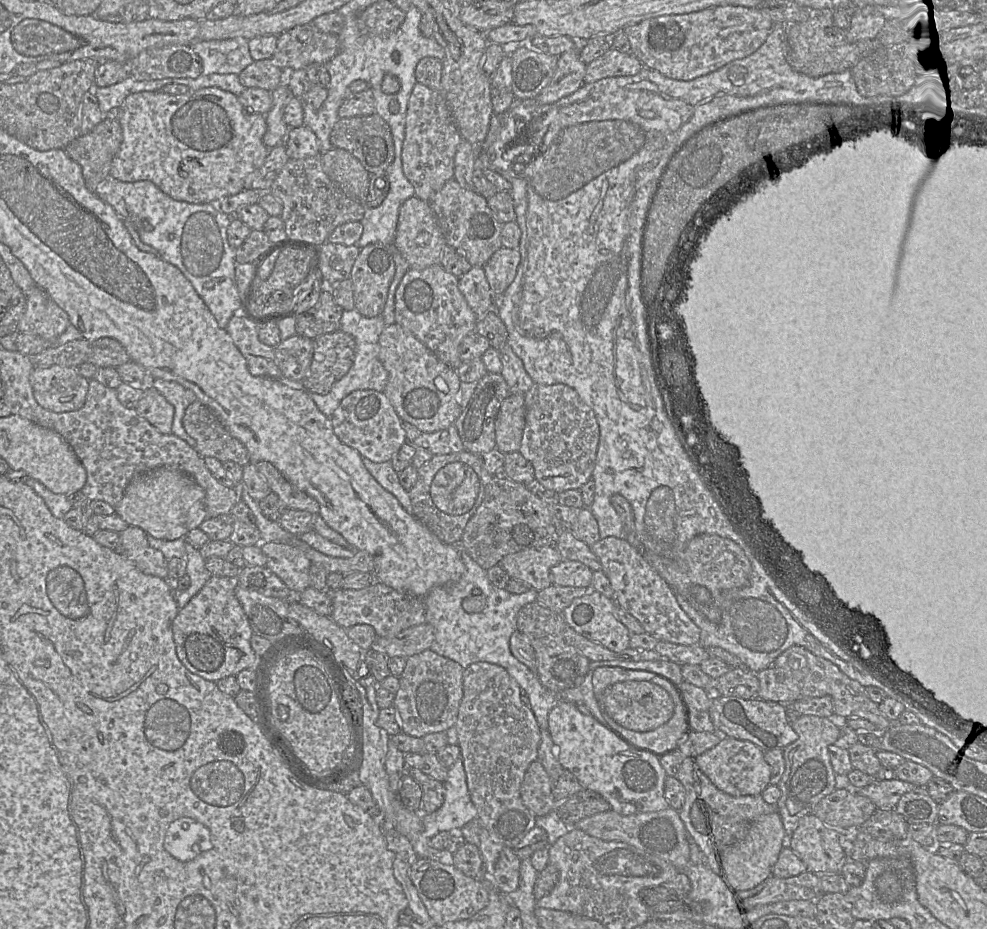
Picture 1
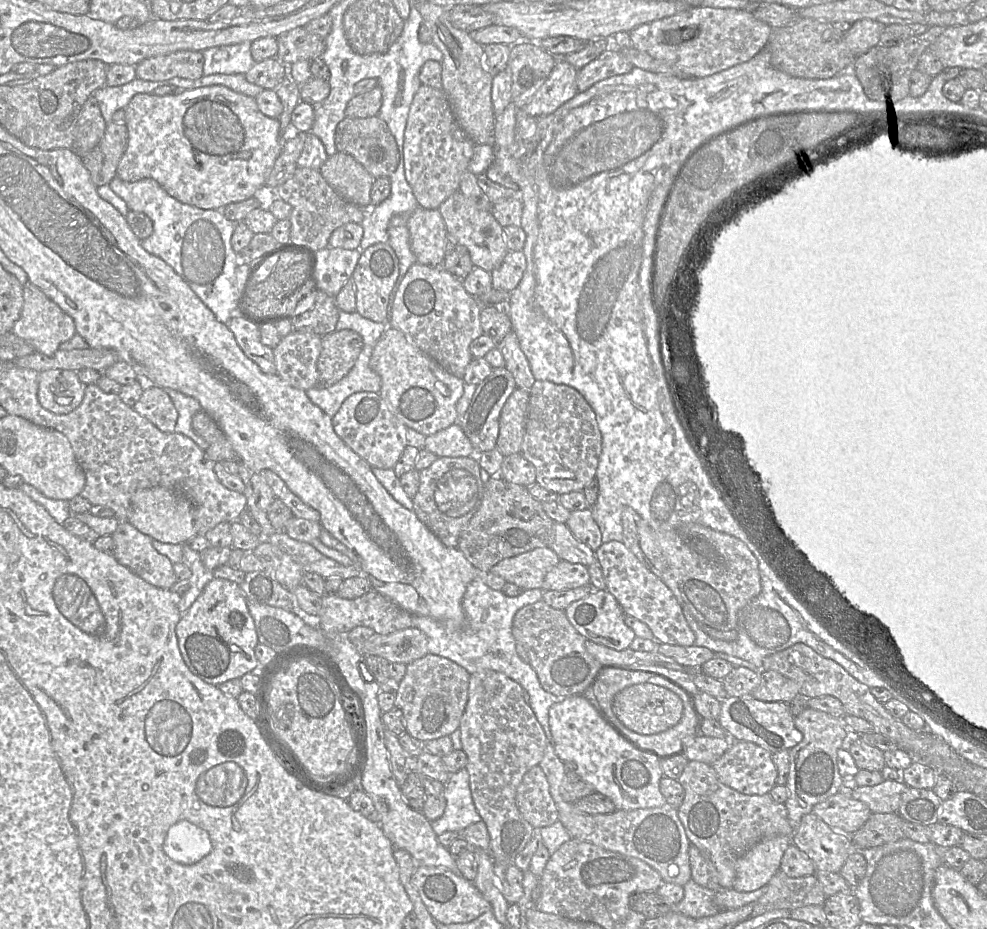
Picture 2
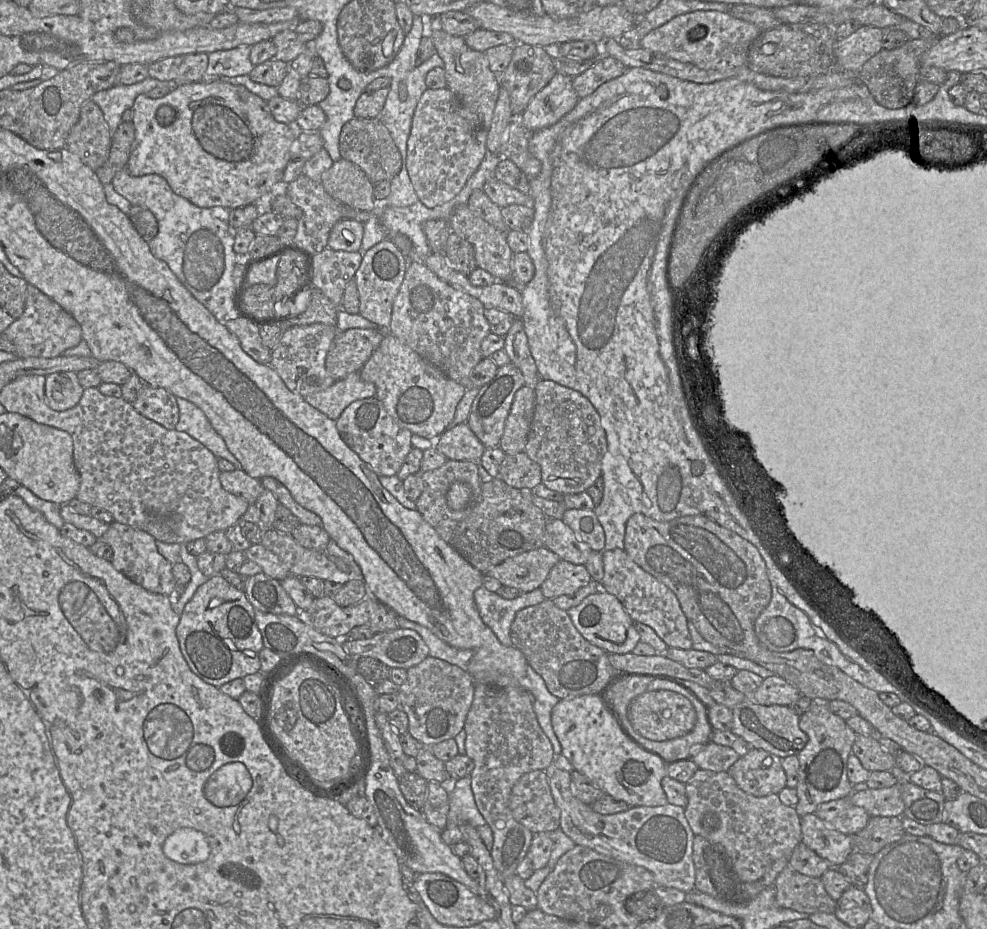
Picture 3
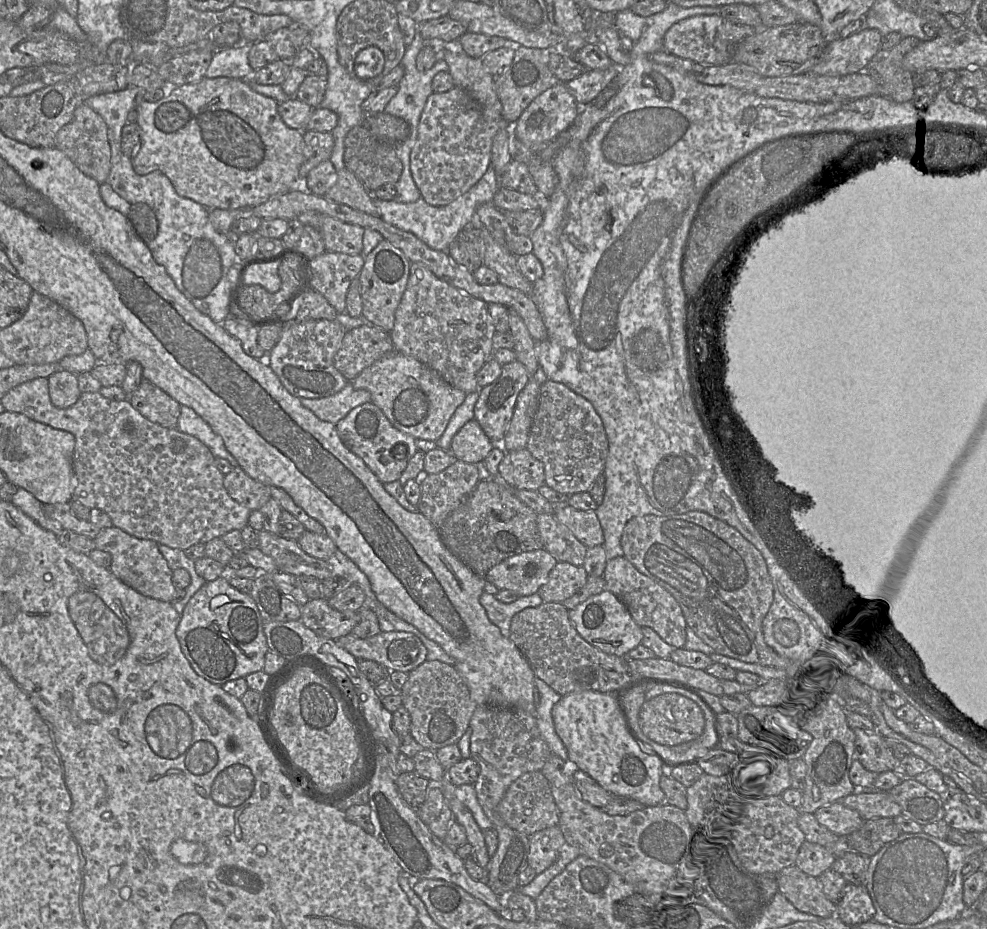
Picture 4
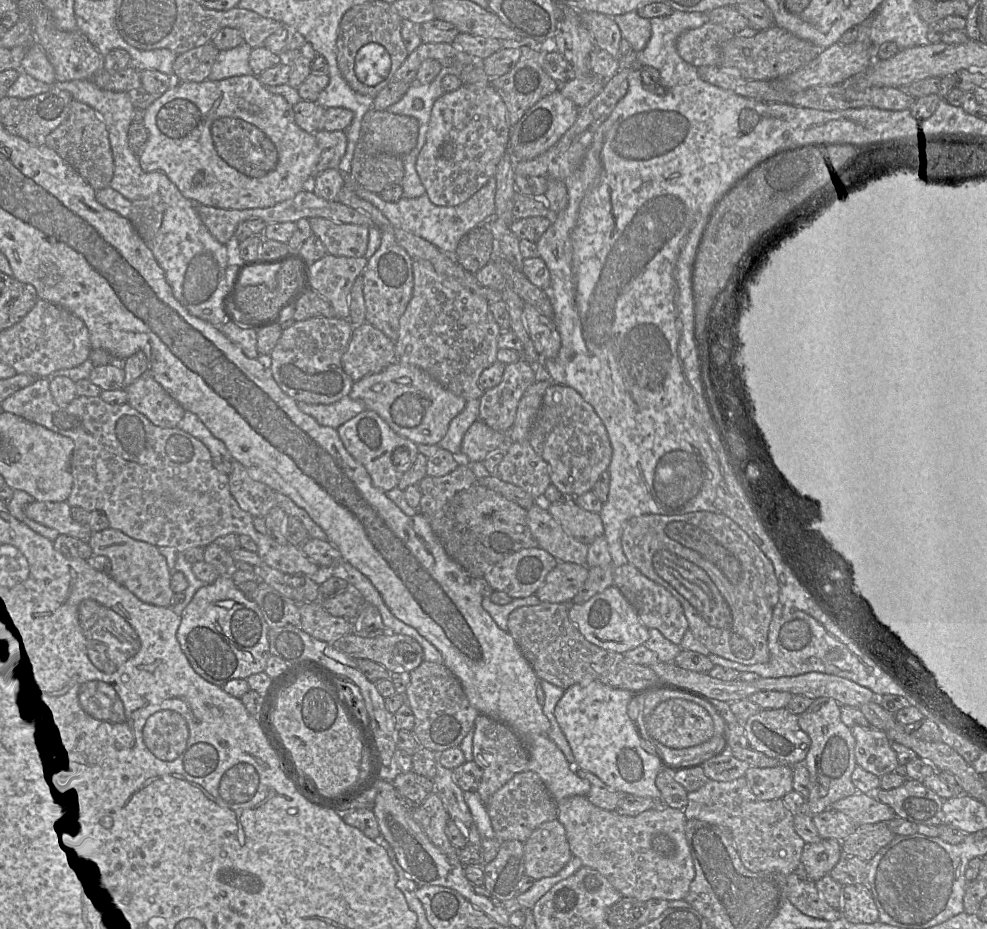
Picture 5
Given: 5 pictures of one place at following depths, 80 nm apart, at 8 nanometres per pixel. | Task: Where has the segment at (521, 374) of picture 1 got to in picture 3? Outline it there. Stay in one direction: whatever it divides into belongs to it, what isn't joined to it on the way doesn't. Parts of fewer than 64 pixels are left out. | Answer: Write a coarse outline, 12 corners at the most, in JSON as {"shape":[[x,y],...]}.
{"shape":[[514,318],[503,350],[523,374],[524,386],[540,380],[521,319]]}

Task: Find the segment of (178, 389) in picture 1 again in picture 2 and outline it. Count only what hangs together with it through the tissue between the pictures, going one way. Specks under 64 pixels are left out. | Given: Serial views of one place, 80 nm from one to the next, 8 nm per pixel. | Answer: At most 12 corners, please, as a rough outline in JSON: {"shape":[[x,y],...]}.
{"shape":[[170,388],[163,389],[178,411],[175,432],[205,452],[209,444],[191,426],[200,403]]}

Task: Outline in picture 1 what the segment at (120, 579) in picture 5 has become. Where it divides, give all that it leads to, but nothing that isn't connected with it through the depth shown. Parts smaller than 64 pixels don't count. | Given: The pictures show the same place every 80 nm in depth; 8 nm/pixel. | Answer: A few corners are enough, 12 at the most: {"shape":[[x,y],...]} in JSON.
{"shape":[[128,526],[120,552],[145,574],[168,579],[168,561],[147,533]]}

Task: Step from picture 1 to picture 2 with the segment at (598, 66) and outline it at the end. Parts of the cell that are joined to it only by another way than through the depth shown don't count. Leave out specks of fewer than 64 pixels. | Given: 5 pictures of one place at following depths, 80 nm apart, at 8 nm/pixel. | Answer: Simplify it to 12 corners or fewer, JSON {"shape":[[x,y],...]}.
{"shape":[[615,46],[578,71],[578,92],[634,66]]}

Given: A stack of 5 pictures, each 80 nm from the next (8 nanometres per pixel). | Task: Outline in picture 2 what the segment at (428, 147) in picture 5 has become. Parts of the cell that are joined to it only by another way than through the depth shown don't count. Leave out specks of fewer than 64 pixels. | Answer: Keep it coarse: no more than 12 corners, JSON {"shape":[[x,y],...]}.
{"shape":[[445,93],[409,110],[405,177],[419,207],[459,190],[474,146]]}

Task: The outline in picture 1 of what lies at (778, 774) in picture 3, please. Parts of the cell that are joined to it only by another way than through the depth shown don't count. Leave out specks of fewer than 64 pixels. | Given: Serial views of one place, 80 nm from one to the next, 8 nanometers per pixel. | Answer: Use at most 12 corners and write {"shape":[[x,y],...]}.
{"shape":[[724,737],[694,760],[718,789],[761,795],[772,769],[751,741]]}

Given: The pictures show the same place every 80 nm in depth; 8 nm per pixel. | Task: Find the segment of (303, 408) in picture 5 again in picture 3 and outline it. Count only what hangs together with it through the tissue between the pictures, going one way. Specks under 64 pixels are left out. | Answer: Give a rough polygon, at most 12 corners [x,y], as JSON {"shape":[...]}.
{"shape":[[354,372],[304,399],[336,421],[349,404],[375,395]]}

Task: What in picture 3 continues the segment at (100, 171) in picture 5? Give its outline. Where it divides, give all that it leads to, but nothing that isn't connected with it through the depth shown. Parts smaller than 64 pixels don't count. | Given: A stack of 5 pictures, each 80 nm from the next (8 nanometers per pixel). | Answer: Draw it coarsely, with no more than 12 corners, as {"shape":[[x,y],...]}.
{"shape":[[84,103],[66,148],[96,172],[111,135],[102,111]]}

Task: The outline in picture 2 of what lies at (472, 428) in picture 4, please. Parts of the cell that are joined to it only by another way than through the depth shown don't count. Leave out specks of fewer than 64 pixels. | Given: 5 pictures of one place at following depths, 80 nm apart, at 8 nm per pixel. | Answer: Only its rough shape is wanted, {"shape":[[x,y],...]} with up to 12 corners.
{"shape":[[458,423],[426,436],[437,457],[477,454]]}

